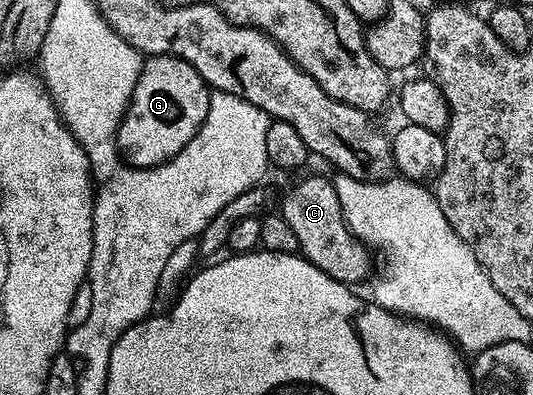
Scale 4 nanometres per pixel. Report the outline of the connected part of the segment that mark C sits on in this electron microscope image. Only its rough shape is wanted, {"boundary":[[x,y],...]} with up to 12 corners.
{"boundary":[[307,177],[283,197],[299,253],[358,286],[368,246],[343,218],[334,180]]}

